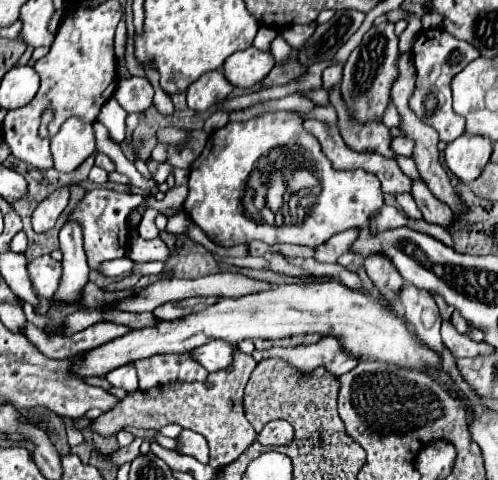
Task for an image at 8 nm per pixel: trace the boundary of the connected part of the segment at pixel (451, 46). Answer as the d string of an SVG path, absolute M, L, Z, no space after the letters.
M429 28L421 30L415 44L413 44L413 64L417 70L417 82L415 90L409 98L409 108L425 120L425 124L433 126L439 132L439 138L443 142L453 142L461 134L465 134L465 118L453 112L451 108L451 80L457 72L461 72L471 60L479 58L479 52L469 42L457 40L443 28Z

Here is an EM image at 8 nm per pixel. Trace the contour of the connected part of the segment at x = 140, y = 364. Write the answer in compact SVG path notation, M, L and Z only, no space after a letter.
M165 354L137 360L139 388L153 388L153 382L175 382L175 380L205 380L207 370L191 354Z

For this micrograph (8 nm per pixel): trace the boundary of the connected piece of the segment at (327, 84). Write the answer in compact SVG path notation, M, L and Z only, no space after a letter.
M337 64L337 68L325 68L325 72L323 72L323 90L331 92L333 88L339 86L339 82L341 82L341 70L343 70L341 64Z

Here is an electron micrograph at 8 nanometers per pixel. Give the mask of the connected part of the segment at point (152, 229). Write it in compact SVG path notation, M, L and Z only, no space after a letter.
M147 209L143 214L143 218L138 225L137 229L140 237L145 240L151 240L156 238L159 235L159 230L155 225L155 218L158 214L163 213L168 218L174 214L176 214L178 210L167 210L164 212L160 212L154 209Z

